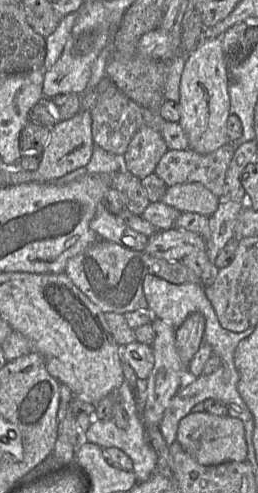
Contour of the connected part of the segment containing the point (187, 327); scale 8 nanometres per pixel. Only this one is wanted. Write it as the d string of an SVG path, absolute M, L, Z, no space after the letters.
M195 312L190 314L180 327L176 328L175 345L183 365L188 366L198 351L203 341L205 323L203 314Z

